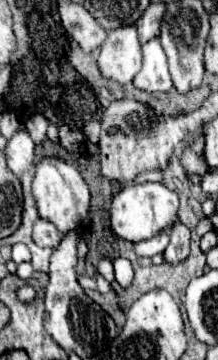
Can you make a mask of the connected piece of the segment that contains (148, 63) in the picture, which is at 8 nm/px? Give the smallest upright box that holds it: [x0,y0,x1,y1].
[133,38,173,92]

